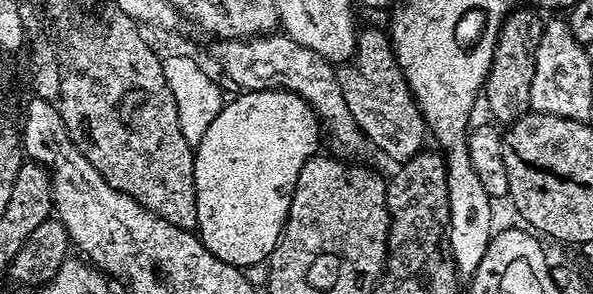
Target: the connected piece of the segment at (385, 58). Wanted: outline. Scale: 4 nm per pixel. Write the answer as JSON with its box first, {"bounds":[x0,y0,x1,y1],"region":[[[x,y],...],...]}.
{"bounds":[336,29,427,164],"region":[[[362,29],[357,36],[357,51],[348,62],[338,65],[336,71],[343,100],[347,100],[351,116],[368,141],[370,138],[387,157],[394,158],[394,163],[397,164],[408,162],[421,153],[427,142],[425,118],[417,107],[403,72],[397,66],[393,43],[389,41],[384,29]]]}

